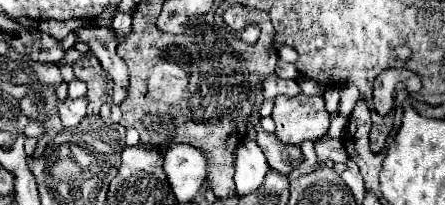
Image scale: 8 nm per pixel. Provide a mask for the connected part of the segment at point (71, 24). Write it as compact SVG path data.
M67 19L67 21L39 21L39 31L51 35L53 39L61 41L65 39L71 31L75 31L77 27L93 27L95 23L89 21L89 19Z

